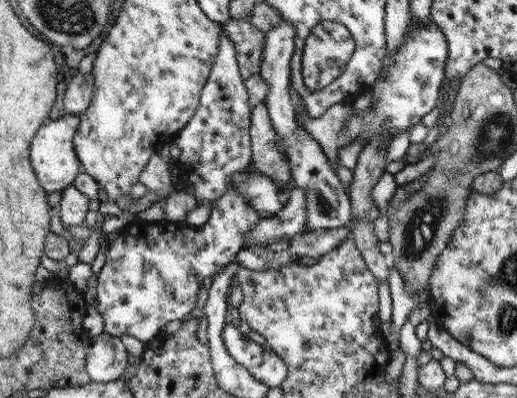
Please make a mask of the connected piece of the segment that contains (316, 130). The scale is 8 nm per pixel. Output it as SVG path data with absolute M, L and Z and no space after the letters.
M291 83L290 96L297 113L296 117L303 119L302 127L322 147L324 154L328 156L328 162L335 170L341 183L343 183L343 187L346 187L345 185L350 186L352 182L352 170L341 164L338 137L341 130L345 128L349 116L352 115L352 105L345 102L335 104L321 118L309 118L306 115L306 111L304 111L304 105L302 105L300 96L292 89Z

